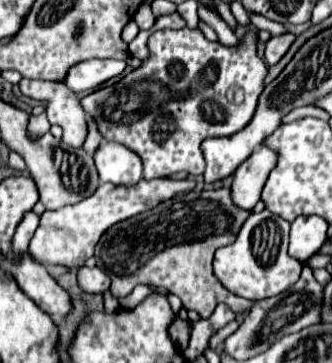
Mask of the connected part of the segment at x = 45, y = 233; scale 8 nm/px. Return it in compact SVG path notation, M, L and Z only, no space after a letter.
M170 177L154 179L154 181L140 179L138 185L130 185L130 187L100 183L96 193L90 195L88 199L56 211L44 211L44 215L40 217L40 225L30 241L30 255L34 255L34 259L38 259L38 263L44 265L64 265L70 269L80 269L86 263L86 259L92 257L94 245L108 227L128 217L134 217L142 211L148 211L158 203L174 197L176 193L190 191L192 187L194 181L186 181L186 179L178 181Z

